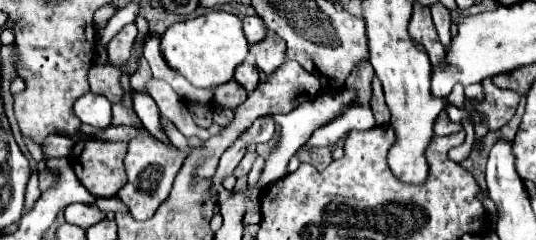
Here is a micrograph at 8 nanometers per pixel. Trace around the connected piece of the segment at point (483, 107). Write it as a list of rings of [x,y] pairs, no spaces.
[[[491,79],[489,81],[483,81],[483,91],[485,91],[485,101],[479,103],[479,101],[467,101],[465,109],[467,111],[479,111],[483,115],[487,115],[487,125],[491,131],[497,131],[501,129],[513,115],[515,115],[515,109],[519,105],[519,95],[513,93],[513,91],[503,91],[503,89],[497,89]]]

